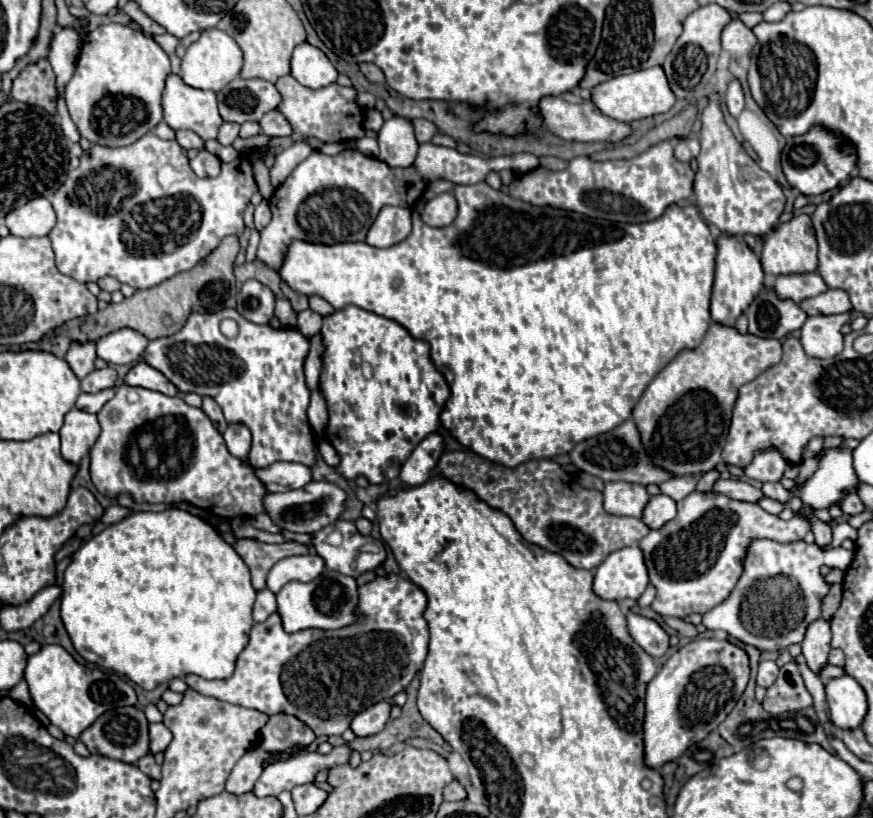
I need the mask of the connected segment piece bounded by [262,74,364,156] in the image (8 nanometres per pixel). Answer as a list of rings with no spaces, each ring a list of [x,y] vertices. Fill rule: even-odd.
[[[290,74],[282,76],[276,82],[276,88],[284,96],[284,100],[282,100],[278,110],[290,120],[290,124],[294,128],[294,134],[290,138],[272,138],[270,148],[268,150],[262,148],[264,156],[268,152],[278,154],[280,150],[288,148],[294,142],[306,140],[308,136],[314,136],[314,138],[318,138],[322,142],[346,142],[346,140],[356,140],[356,138],[364,136],[362,110],[354,102],[354,98],[356,98],[356,90],[354,88],[344,88],[344,86],[338,86],[338,84],[330,84],[328,88],[310,90],[310,88],[298,84]]]

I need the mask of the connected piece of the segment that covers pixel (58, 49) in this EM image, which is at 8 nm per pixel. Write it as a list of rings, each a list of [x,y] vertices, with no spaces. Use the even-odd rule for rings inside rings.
[[[56,28],[50,38],[48,62],[54,68],[60,92],[64,92],[68,80],[72,78],[81,46],[82,38],[72,28]]]

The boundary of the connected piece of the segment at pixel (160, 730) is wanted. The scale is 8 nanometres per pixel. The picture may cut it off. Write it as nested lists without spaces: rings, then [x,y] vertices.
[[[150,724],[150,752],[158,754],[172,742],[172,732],[164,724]]]

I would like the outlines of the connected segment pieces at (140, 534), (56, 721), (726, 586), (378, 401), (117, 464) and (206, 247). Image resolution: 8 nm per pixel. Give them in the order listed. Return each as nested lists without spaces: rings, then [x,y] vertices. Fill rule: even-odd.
[[[170,508],[170,510],[162,510],[162,512],[136,512],[124,520],[108,526],[104,532],[96,534],[94,538],[90,538],[72,556],[72,562],[68,564],[68,568],[64,572],[64,584],[62,584],[62,596],[60,596],[62,622],[70,634],[70,640],[74,644],[76,652],[86,662],[92,662],[102,668],[108,668],[108,670],[128,676],[134,684],[138,684],[144,690],[154,690],[156,686],[160,686],[164,682],[170,682],[174,678],[186,678],[188,674],[196,674],[206,680],[232,676],[232,672],[236,668],[236,660],[248,644],[250,628],[254,626],[254,620],[252,620],[254,598],[256,598],[256,590],[250,584],[250,572],[248,572],[246,564],[242,562],[242,558],[236,554],[236,550],[230,544],[226,544],[208,522],[204,522],[202,518],[192,516],[184,510],[178,510],[178,508]]]
[[[46,644],[40,648],[40,652],[28,656],[24,678],[28,682],[34,706],[46,714],[54,726],[72,738],[78,738],[80,732],[86,730],[106,710],[136,704],[136,692],[128,682],[114,678],[104,670],[78,664],[58,644]]]
[[[692,492],[678,502],[678,514],[674,520],[664,524],[660,530],[650,530],[642,540],[650,582],[658,590],[652,608],[660,616],[676,618],[712,610],[732,592],[742,572],[746,546],[752,538],[790,542],[802,540],[808,530],[808,522],[800,520],[800,516],[784,522],[752,502],[740,502],[712,492]]]
[[[348,306],[336,310],[336,314],[324,318],[324,366],[320,376],[320,390],[326,398],[330,420],[328,420],[328,442],[338,450],[340,464],[338,472],[344,478],[366,476],[370,484],[390,482],[398,478],[402,462],[410,456],[412,448],[440,426],[440,412],[448,398],[448,384],[440,372],[436,372],[428,344],[412,338],[400,324],[362,310]]]
[[[126,384],[118,386],[116,388],[116,396],[104,404],[104,408],[98,412],[98,420],[100,420],[100,426],[102,426],[102,432],[96,440],[96,444],[92,446],[90,450],[90,476],[92,476],[92,482],[96,486],[96,490],[108,498],[116,498],[118,494],[130,494],[134,502],[150,502],[150,504],[174,504],[174,502],[188,502],[200,510],[212,510],[214,506],[224,506],[226,510],[226,520],[234,520],[234,518],[244,518],[244,520],[252,520],[254,516],[258,514],[266,514],[266,508],[264,508],[264,498],[270,494],[270,490],[266,488],[266,484],[256,476],[256,472],[242,460],[242,458],[236,458],[228,452],[226,444],[224,444],[224,438],[222,434],[214,428],[214,424],[208,420],[208,416],[204,416],[204,412],[200,408],[192,408],[184,402],[182,396],[164,396],[160,392],[152,392],[152,390],[146,390],[146,388],[130,388]]]
[[[144,134],[140,140],[136,140],[134,144],[128,144],[128,146],[120,146],[120,148],[110,148],[110,146],[102,146],[102,144],[94,144],[90,150],[84,150],[82,156],[80,156],[80,166],[68,174],[66,182],[58,188],[58,192],[52,196],[52,206],[56,210],[56,216],[58,216],[58,224],[52,228],[52,232],[48,234],[48,238],[52,240],[52,248],[54,248],[54,254],[56,254],[56,268],[64,274],[64,276],[70,276],[82,284],[88,284],[88,282],[98,282],[100,278],[104,276],[114,276],[118,278],[122,284],[130,284],[132,288],[152,288],[168,278],[172,278],[174,274],[178,272],[184,272],[184,270],[190,270],[194,268],[200,260],[204,260],[218,244],[222,238],[226,236],[240,236],[244,232],[244,220],[242,220],[242,214],[244,214],[244,208],[246,204],[250,202],[250,196],[252,192],[256,192],[256,182],[254,182],[254,176],[252,176],[252,166],[250,166],[250,160],[246,156],[240,156],[238,160],[234,162],[228,162],[228,164],[222,164],[222,170],[216,178],[198,178],[192,168],[188,166],[188,158],[184,154],[184,150],[174,142],[174,140],[162,140],[154,134]],[[170,196],[182,196],[182,198],[188,198],[190,202],[194,202],[196,206],[190,206],[190,210],[156,210],[156,202],[162,200],[162,198],[170,198]],[[144,204],[152,204],[154,208],[152,210],[134,210],[134,206],[144,206]]]

